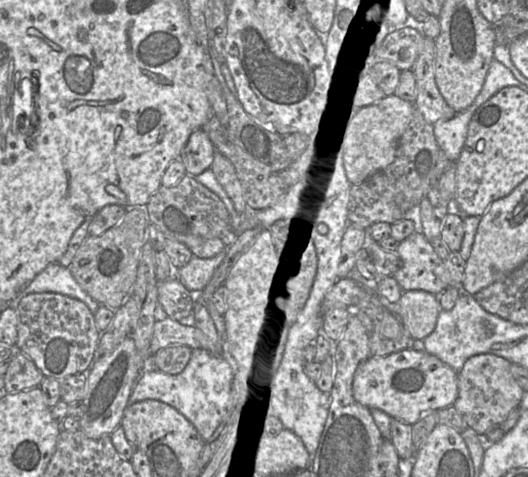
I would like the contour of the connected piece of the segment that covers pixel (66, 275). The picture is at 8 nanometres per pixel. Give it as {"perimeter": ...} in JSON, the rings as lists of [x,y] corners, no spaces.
{"perimeter":[[[55,262],[39,272],[21,291],[21,296],[41,292],[63,294],[85,303],[95,314],[98,304],[75,280],[69,267]]]}

